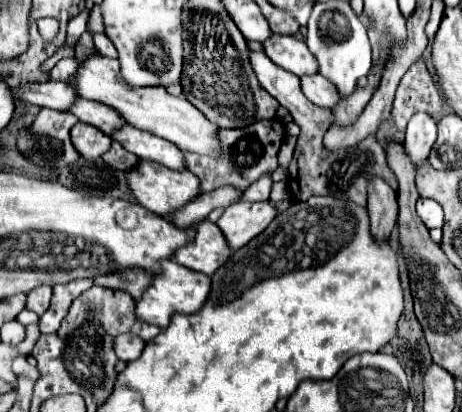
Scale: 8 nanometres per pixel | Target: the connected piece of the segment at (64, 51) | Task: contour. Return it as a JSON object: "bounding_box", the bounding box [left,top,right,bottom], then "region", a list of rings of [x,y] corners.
{"bounding_box":[44,43,74,69],"region":[[[64,43],[54,55],[52,55],[52,59],[48,59],[48,63],[44,63],[44,69],[52,69],[60,59],[64,59],[64,57],[74,57],[74,45],[70,45],[70,43]]]}

